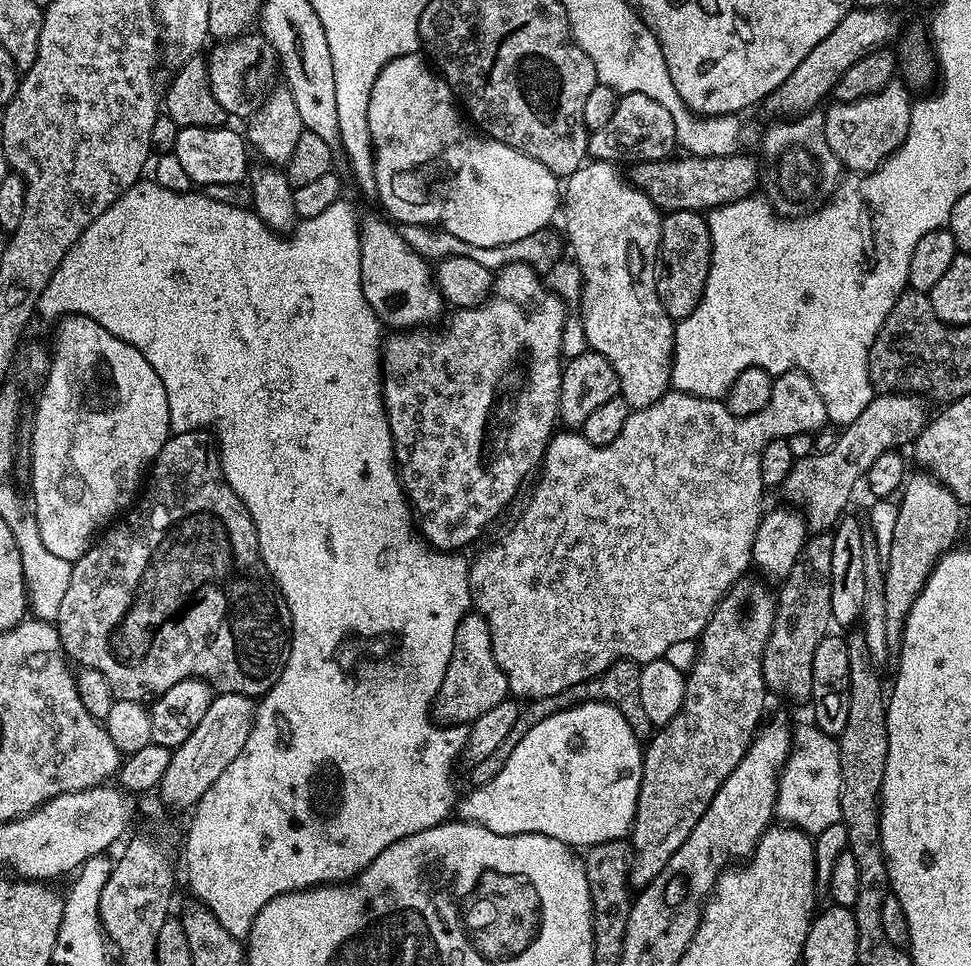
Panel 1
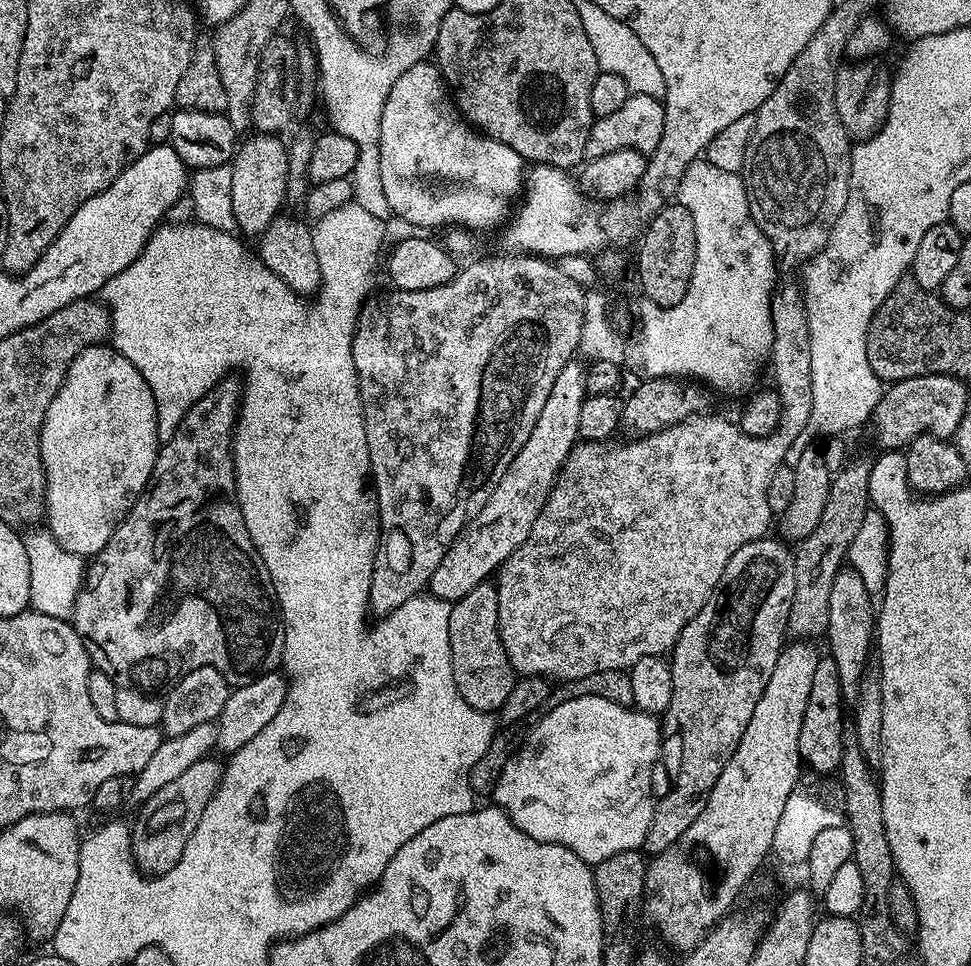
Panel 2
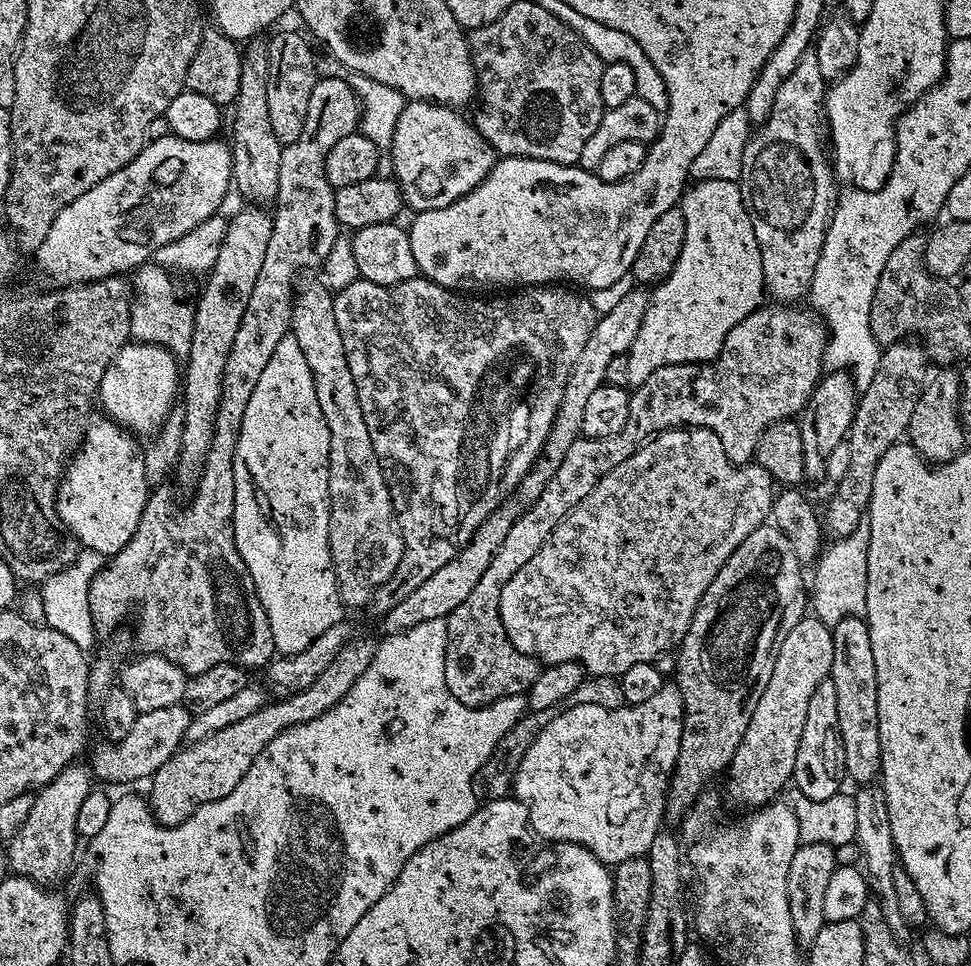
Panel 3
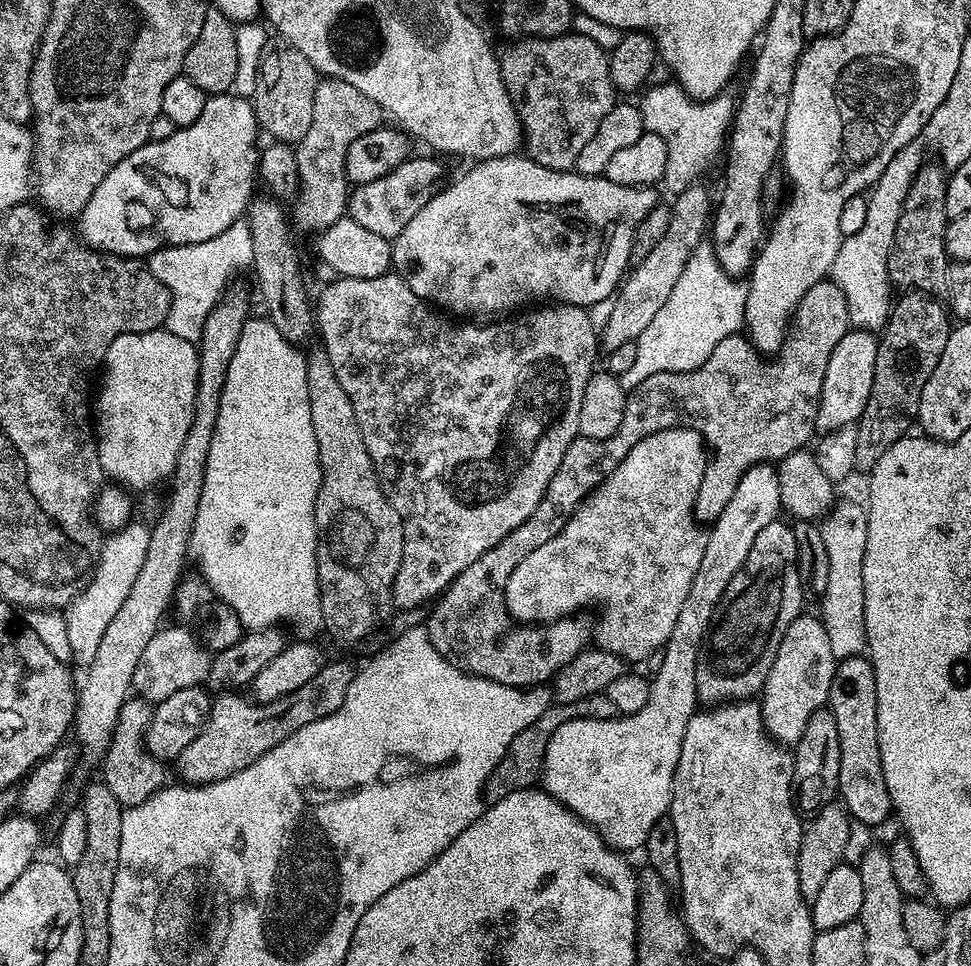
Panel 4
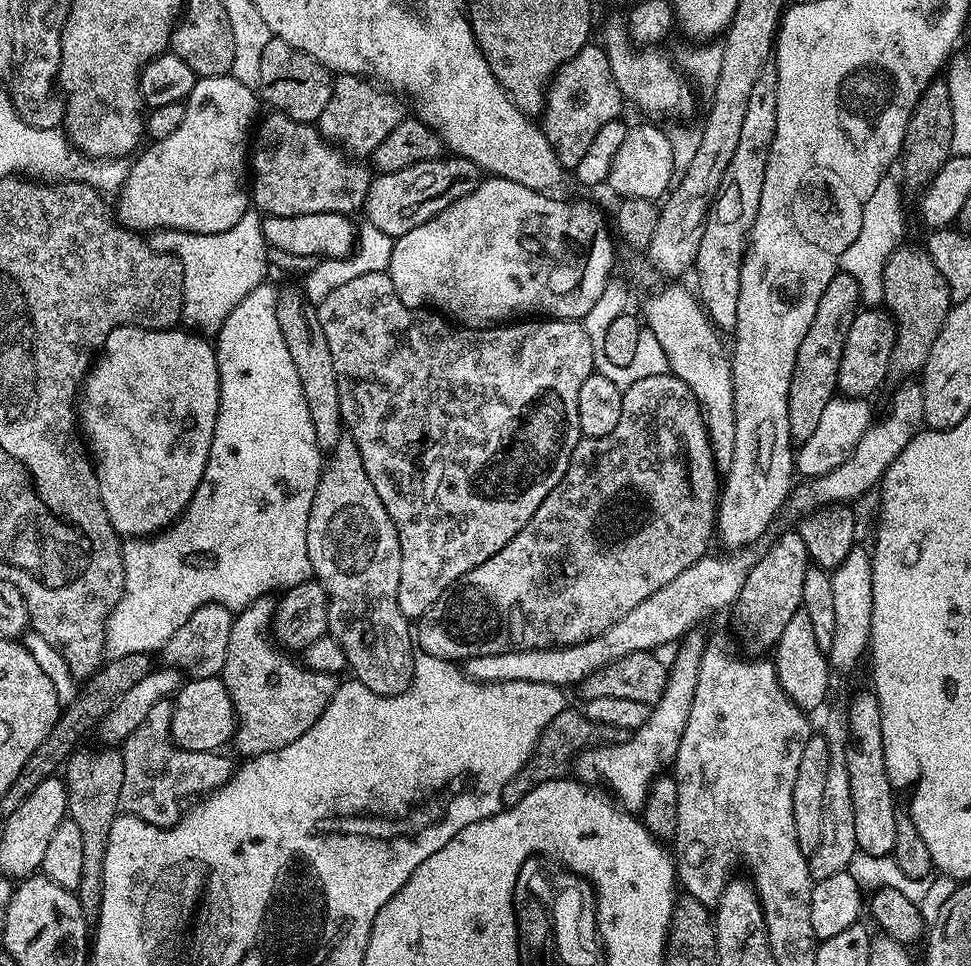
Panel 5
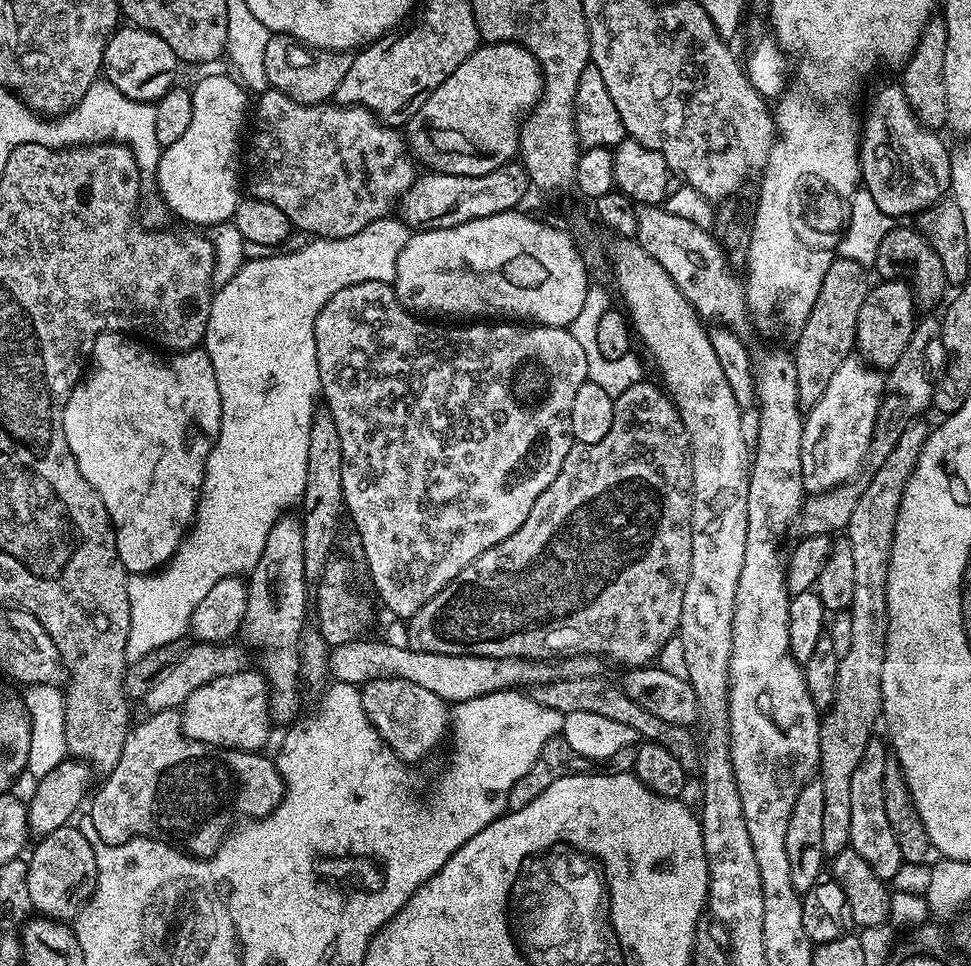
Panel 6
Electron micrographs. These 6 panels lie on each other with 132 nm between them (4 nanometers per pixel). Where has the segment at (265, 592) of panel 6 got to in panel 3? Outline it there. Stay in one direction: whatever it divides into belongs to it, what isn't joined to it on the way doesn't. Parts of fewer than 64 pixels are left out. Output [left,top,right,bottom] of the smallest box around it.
[146,638,373,828]

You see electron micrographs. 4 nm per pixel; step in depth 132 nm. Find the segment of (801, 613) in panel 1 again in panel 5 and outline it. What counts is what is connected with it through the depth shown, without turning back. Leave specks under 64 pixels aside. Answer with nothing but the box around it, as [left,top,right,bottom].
[882,242,952,382]

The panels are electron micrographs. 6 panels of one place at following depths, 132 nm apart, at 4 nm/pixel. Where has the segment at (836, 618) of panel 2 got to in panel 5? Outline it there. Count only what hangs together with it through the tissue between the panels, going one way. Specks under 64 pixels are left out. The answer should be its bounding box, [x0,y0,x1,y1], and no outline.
[846,691,898,856]

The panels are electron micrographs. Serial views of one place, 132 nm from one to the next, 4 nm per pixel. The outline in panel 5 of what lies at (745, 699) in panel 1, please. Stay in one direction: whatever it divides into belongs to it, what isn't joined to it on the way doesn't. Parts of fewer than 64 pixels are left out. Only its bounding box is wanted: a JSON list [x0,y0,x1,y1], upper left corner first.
[734,531,810,654]

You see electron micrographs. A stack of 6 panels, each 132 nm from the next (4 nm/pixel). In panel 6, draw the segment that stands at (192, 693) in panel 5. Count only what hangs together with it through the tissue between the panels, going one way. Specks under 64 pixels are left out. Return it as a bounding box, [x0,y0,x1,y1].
[179,670,274,752]

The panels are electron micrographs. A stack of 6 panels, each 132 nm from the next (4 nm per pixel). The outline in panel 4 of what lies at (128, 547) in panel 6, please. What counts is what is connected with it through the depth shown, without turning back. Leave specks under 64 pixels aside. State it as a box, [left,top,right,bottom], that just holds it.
[94,327,200,490]

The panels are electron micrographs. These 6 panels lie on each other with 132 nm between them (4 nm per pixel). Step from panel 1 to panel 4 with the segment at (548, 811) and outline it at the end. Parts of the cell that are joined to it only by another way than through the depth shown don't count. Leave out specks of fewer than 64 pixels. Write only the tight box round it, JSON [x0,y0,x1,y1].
[542,463,781,853]

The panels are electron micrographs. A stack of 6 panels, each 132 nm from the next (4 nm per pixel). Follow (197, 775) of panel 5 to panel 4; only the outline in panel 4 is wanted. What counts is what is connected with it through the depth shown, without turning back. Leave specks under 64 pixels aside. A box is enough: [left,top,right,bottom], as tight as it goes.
[102,694,166,808]

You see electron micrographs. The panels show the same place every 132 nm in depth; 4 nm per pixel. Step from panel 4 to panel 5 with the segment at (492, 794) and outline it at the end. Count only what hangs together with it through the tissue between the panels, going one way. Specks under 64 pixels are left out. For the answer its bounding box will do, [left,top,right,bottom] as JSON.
[502,706,609,806]

